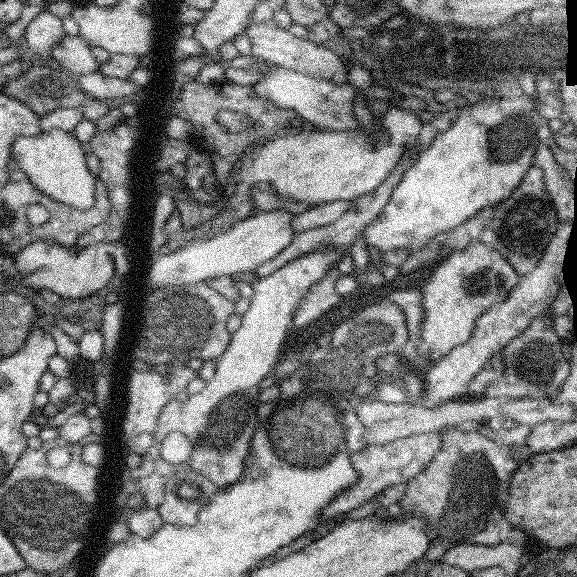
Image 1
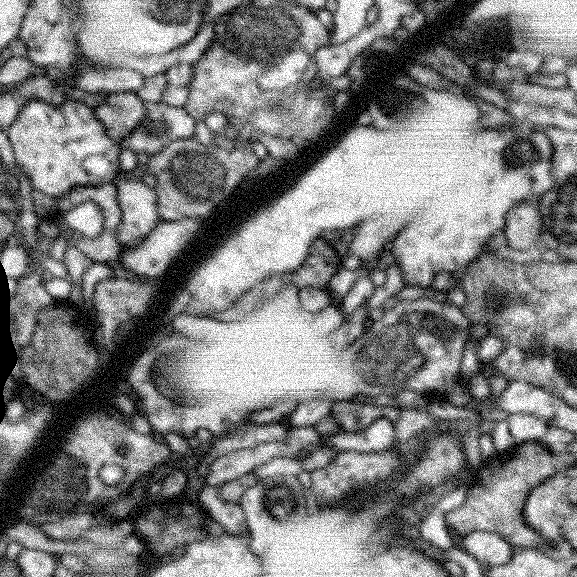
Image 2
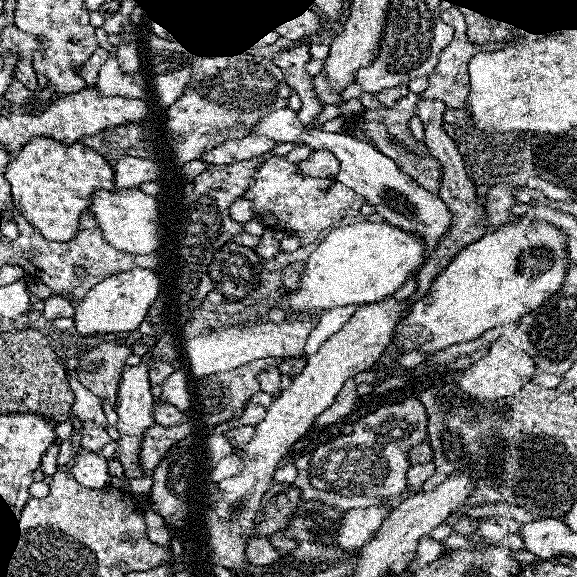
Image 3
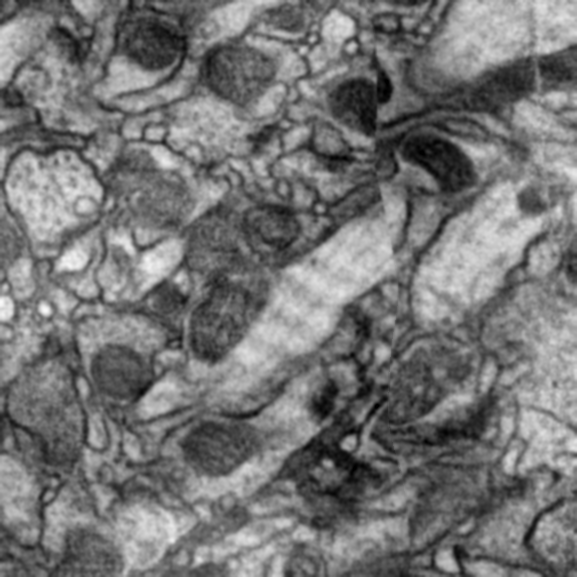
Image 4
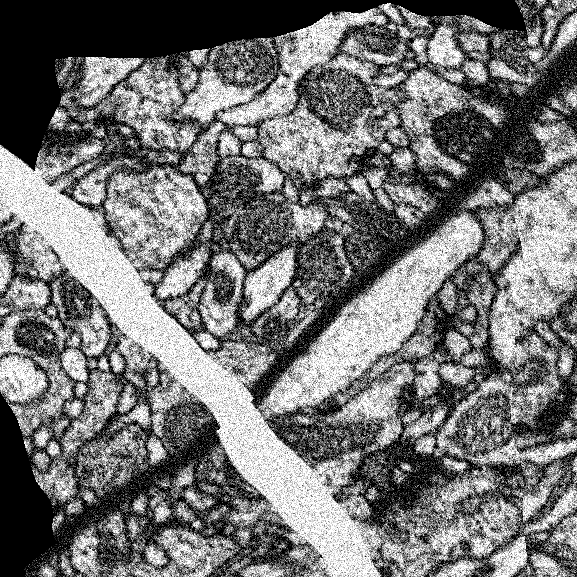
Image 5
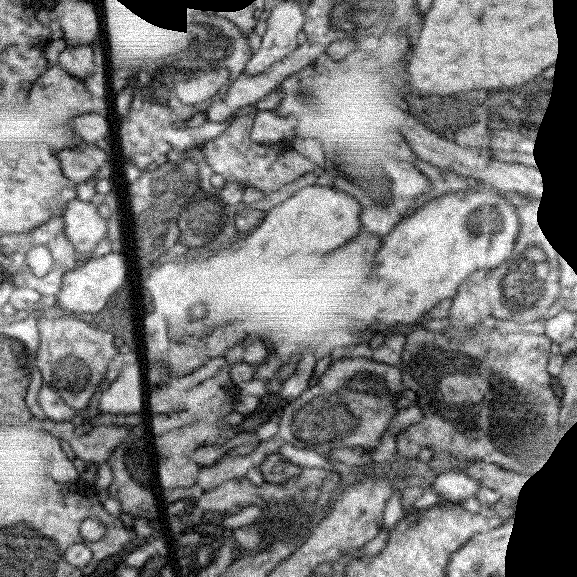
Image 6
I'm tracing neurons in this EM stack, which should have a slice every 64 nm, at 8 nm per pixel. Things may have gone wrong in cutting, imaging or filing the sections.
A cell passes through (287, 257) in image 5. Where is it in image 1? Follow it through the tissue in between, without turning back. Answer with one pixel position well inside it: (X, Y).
(77, 266)

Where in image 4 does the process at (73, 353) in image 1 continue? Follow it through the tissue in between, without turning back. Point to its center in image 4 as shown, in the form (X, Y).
(91, 460)

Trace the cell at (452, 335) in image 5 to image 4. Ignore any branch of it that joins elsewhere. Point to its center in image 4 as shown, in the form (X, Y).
(383, 353)

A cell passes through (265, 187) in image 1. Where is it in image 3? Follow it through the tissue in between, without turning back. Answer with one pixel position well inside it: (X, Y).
(291, 275)

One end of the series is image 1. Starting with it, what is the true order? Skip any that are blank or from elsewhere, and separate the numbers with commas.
1, 3, 6, 2, 4, 5

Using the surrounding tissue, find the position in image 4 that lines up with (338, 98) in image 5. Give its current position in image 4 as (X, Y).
(243, 78)

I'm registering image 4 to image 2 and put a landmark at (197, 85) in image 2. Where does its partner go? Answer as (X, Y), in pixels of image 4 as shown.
(177, 119)

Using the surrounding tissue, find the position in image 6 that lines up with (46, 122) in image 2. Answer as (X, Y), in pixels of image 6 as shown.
(6, 164)

